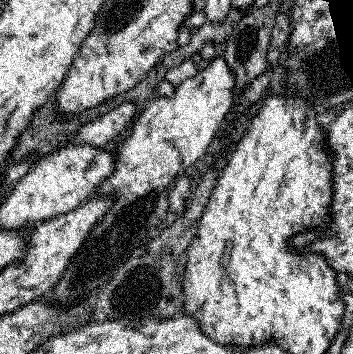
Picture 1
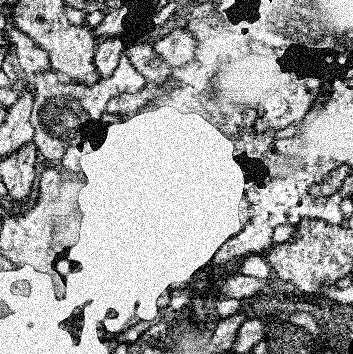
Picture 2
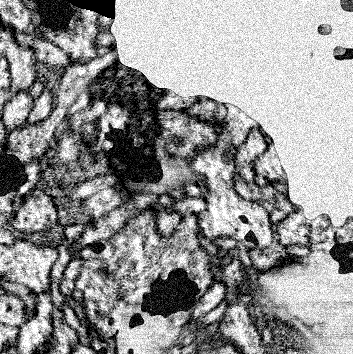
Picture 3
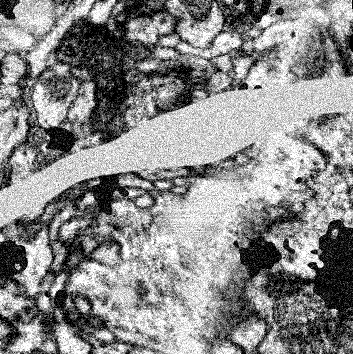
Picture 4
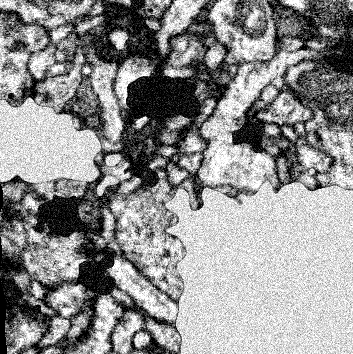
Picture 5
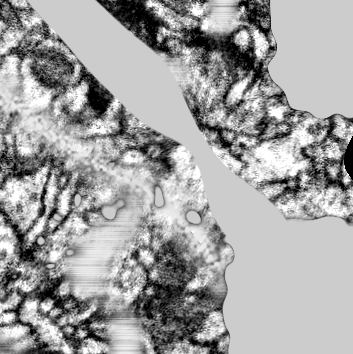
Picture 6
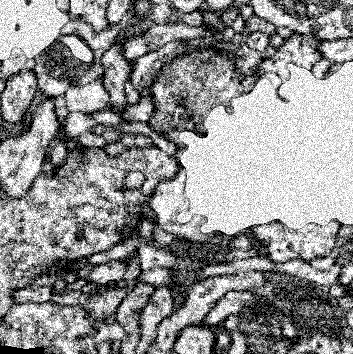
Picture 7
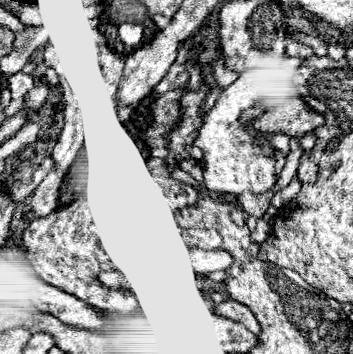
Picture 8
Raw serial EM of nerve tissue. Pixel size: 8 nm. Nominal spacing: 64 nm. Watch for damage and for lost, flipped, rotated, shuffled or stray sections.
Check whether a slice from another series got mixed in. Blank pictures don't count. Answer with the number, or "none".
1

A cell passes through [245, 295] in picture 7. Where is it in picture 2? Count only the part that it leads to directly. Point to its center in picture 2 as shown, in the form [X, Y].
[249, 335]

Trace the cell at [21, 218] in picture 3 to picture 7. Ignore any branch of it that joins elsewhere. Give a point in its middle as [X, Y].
[16, 101]

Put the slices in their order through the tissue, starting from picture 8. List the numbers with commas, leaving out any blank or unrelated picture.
8, 5, 3, 4, 6, 2, 7

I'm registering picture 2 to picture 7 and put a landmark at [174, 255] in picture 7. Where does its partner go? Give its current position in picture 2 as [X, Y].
[201, 287]

